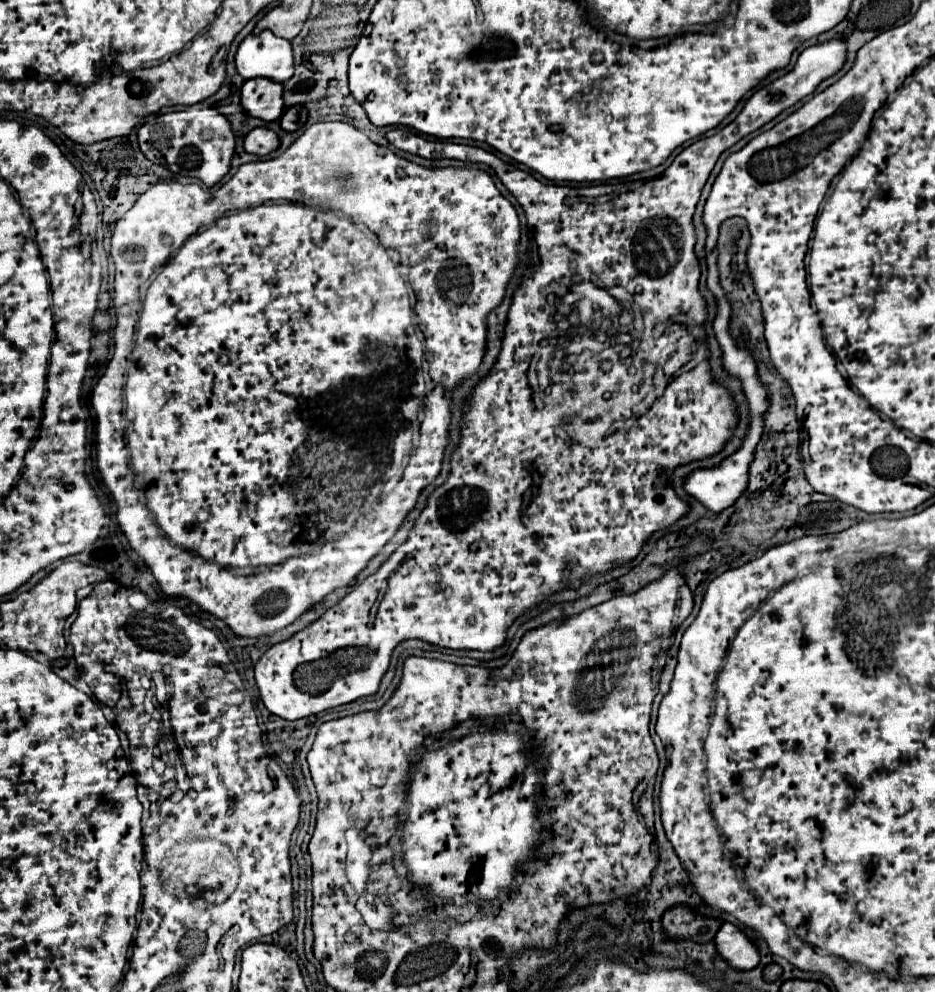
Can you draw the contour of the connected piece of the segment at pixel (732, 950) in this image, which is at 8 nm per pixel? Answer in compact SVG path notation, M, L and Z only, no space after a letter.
M723 923L715 935L715 943L731 967L745 971L759 965L759 951L755 943L737 925Z

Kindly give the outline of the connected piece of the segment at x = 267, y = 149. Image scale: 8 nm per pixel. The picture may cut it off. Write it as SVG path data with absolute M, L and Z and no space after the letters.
M257 127L245 137L245 151L255 153L255 155L269 155L279 147L279 137L275 131Z

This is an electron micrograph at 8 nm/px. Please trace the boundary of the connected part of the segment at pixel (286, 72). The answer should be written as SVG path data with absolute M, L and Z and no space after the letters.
M271 31L247 35L235 55L235 65L243 79L269 77L283 83L293 77L293 63L291 41L281 39Z

